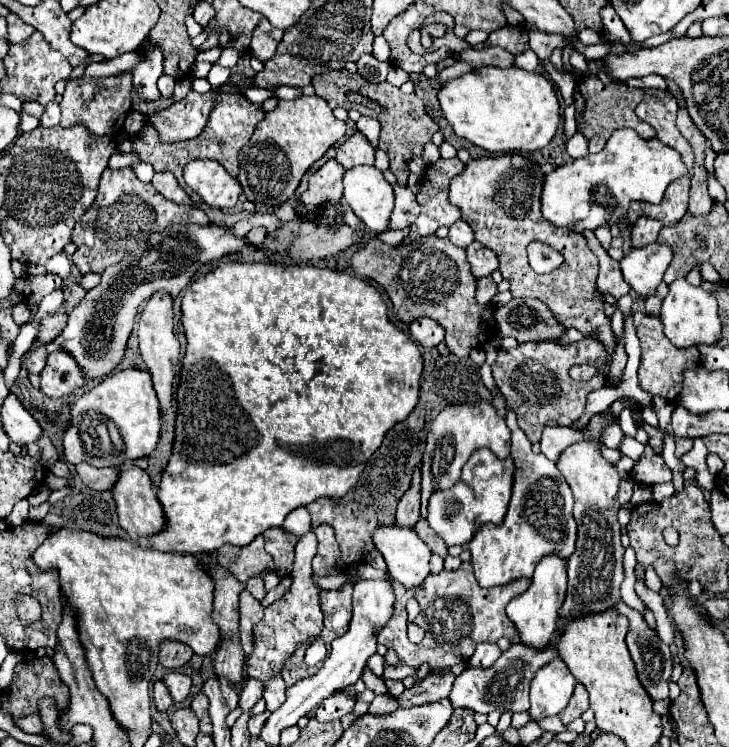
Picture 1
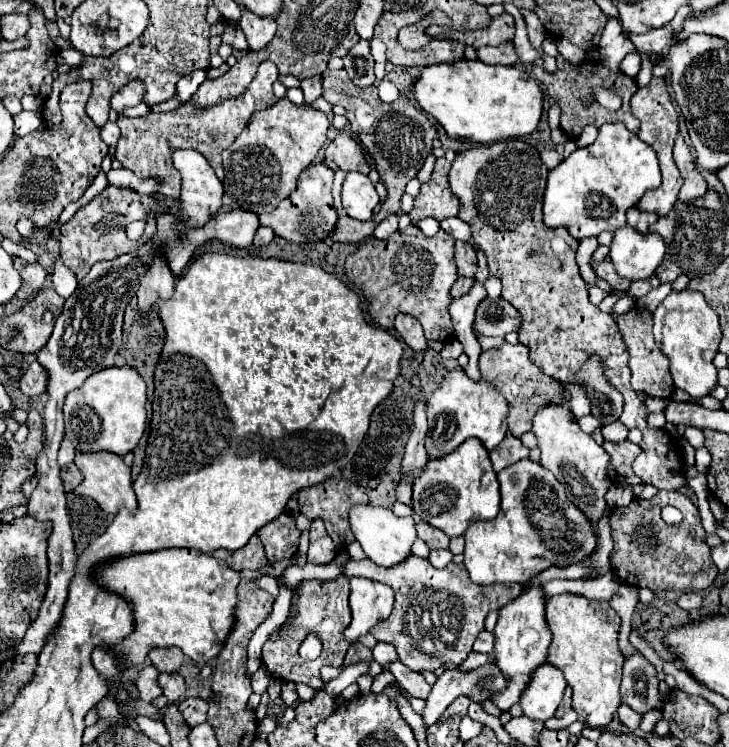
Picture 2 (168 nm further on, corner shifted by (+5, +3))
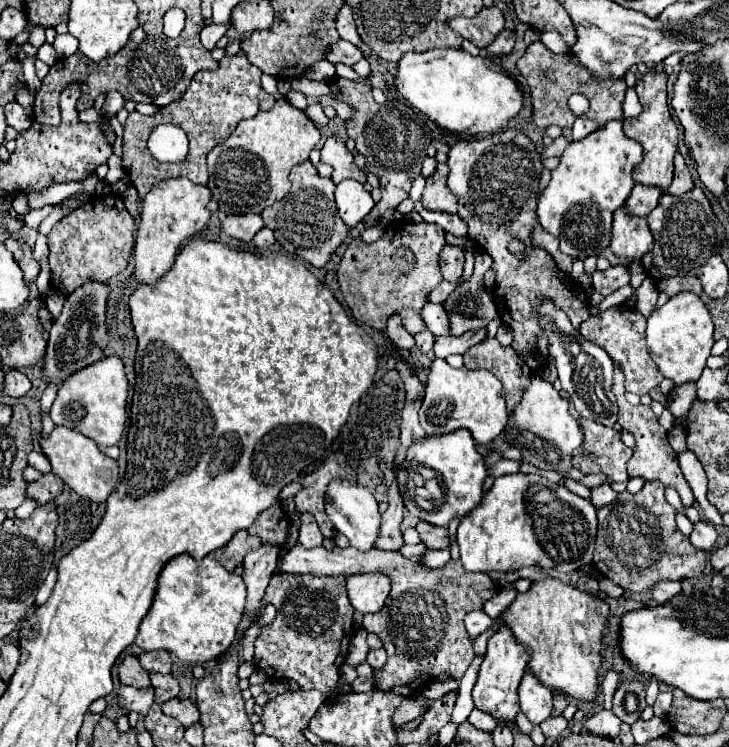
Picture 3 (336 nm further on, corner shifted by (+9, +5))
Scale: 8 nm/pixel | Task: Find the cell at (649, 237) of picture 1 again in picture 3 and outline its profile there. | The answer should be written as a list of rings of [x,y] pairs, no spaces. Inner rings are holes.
[[[636,183],[628,201],[626,201],[626,207],[632,211],[632,215],[638,215],[638,217],[646,217],[658,203],[660,199],[660,193],[662,189],[660,187],[648,187],[648,185],[640,185]]]

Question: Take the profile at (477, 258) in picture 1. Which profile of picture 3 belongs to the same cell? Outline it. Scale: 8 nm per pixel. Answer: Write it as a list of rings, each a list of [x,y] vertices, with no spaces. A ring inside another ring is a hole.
[[[446,245],[440,251],[440,271],[446,281],[458,281],[462,277],[462,265],[464,265],[464,251],[462,247]]]

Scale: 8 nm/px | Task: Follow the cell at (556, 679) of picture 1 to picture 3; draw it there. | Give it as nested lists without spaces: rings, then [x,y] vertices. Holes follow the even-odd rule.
[[[530,671],[524,675],[520,687],[518,687],[518,703],[520,711],[532,721],[542,723],[546,717],[550,717],[552,711],[552,691],[536,679]]]

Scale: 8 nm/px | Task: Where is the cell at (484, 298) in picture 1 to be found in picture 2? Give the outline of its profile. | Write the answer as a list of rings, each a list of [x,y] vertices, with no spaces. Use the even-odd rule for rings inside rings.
[[[460,277],[458,281],[456,281],[456,285],[452,287],[452,297],[462,297],[462,295],[466,295],[470,289],[472,289],[472,285],[474,285],[474,277]]]

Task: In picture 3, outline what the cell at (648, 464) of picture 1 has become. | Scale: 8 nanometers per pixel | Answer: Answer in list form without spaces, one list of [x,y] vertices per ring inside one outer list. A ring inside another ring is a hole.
[[[578,417],[578,425],[584,433],[584,443],[580,451],[592,451],[596,459],[584,461],[582,457],[574,455],[572,467],[580,469],[584,475],[590,473],[604,473],[610,481],[626,481],[626,461],[632,455],[632,449],[628,449],[618,433],[612,427],[604,427],[600,423],[592,423],[588,419]]]

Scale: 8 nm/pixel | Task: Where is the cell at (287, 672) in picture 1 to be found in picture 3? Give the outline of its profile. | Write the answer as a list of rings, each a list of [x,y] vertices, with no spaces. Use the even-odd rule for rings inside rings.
[[[310,573],[272,575],[258,615],[264,615],[268,603],[272,603],[278,613],[272,623],[260,629],[254,641],[254,665],[264,669],[270,681],[290,679],[306,691],[316,689],[324,695],[334,693],[340,679],[340,667],[354,635],[354,609],[346,597],[346,579],[342,575],[316,577]]]

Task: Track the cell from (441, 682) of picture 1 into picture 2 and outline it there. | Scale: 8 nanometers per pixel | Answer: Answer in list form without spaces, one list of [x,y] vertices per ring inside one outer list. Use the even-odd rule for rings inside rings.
[[[396,661],[396,663],[390,663],[386,665],[386,669],[396,677],[400,689],[404,693],[408,693],[410,697],[418,697],[418,699],[426,699],[432,691],[432,685],[420,675],[420,673],[414,673],[410,671],[404,663]]]

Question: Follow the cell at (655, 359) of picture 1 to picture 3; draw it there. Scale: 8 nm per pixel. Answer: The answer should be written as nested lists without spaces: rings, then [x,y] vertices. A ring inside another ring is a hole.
[[[618,305],[618,307],[610,307],[604,313],[592,315],[588,317],[582,325],[580,325],[580,335],[596,345],[600,345],[610,357],[612,361],[624,371],[624,379],[626,379],[626,391],[634,393],[634,395],[646,395],[650,389],[658,387],[660,381],[664,379],[656,367],[656,363],[652,361],[652,357],[648,355],[646,349],[646,319],[642,313],[632,311],[626,305]]]

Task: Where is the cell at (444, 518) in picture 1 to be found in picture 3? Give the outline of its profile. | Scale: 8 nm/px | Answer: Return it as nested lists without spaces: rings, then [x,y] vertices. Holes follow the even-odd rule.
[[[468,429],[452,431],[448,435],[426,435],[424,439],[416,439],[416,443],[412,443],[408,447],[406,459],[398,467],[398,473],[396,473],[396,481],[398,481],[398,489],[400,489],[400,495],[402,495],[404,507],[414,517],[428,521],[432,525],[438,525],[438,527],[446,527],[454,517],[468,515],[468,511],[472,511],[478,505],[478,501],[482,497],[484,479],[486,479],[484,457],[480,459],[480,453],[476,451],[476,443],[474,443],[472,435],[468,435]],[[424,469],[432,471],[432,479],[426,479],[422,475]]]

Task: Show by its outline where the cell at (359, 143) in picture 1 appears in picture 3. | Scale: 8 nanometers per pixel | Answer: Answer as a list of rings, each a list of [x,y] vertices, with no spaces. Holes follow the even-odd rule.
[[[328,137],[324,147],[322,147],[322,161],[334,169],[334,173],[332,173],[334,183],[340,183],[344,179],[356,179],[362,185],[366,183],[366,175],[364,175],[364,171],[360,171],[354,165],[354,157],[346,149],[344,139]]]

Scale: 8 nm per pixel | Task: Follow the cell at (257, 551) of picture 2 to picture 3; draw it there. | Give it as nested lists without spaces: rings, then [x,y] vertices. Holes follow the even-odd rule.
[[[236,531],[234,537],[232,537],[224,547],[220,547],[220,549],[214,551],[214,559],[216,559],[222,567],[226,567],[228,571],[234,571],[234,567],[242,565],[244,555],[246,555],[248,551],[260,547],[260,543],[262,543],[262,541],[260,541],[258,537],[254,537],[254,535],[250,535],[248,531]]]

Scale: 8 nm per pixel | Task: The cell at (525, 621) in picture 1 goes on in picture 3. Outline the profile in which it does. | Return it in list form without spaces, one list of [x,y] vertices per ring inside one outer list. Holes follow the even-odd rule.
[[[500,627],[498,633],[494,633],[488,641],[488,651],[484,655],[484,661],[478,671],[478,681],[472,689],[472,699],[476,709],[490,713],[498,725],[514,723],[518,715],[518,703],[516,703],[516,691],[520,685],[520,679],[524,675],[528,663],[528,649],[516,643],[512,633],[506,627]]]

